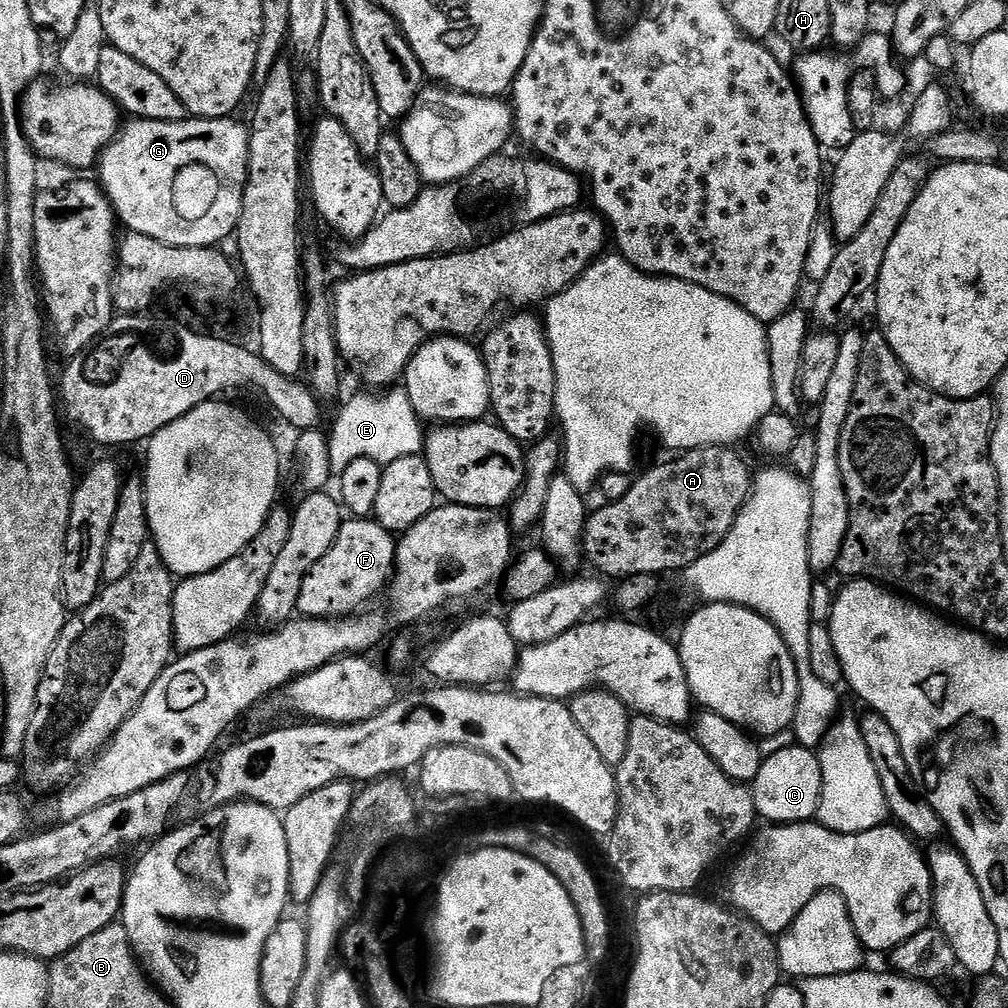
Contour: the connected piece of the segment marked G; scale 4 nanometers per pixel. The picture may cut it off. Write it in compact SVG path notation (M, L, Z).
M185 118L174 122L158 122L157 120L129 119L121 127L110 142L110 146L102 153L98 161L98 183L104 189L112 209L116 211L116 219L129 232L146 234L146 238L154 238L154 242L162 242L166 246L179 248L215 248L223 245L223 240L233 235L236 223L242 214L242 198L246 190L248 177L248 128L240 125L236 118L221 118L219 120L205 120L203 118Z

